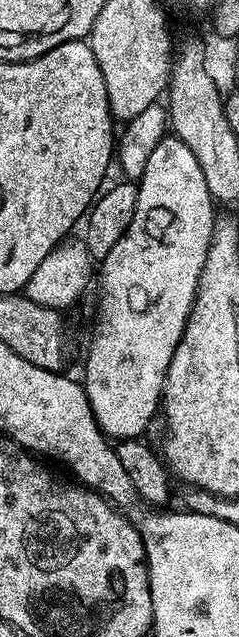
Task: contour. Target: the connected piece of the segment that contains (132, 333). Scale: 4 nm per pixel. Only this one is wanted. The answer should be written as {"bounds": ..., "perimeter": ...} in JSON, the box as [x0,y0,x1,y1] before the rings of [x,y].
{"bounds":[82,136,216,442],"perimeter":[[[167,136],[163,138],[160,144],[156,144],[156,149],[153,150],[152,156],[148,156],[148,168],[137,183],[137,188],[138,199],[136,200],[136,212],[132,216],[132,224],[128,224],[128,232],[124,232],[124,236],[120,236],[116,248],[112,248],[112,252],[108,252],[108,256],[101,259],[98,268],[98,279],[96,282],[96,286],[98,284],[100,288],[98,294],[98,314],[94,324],[94,336],[88,348],[84,376],[82,376],[82,383],[86,387],[86,395],[89,398],[90,407],[96,416],[97,424],[101,428],[102,433],[109,439],[120,442],[141,437],[144,434],[142,432],[147,428],[154,414],[157,415],[159,411],[167,369],[171,364],[172,356],[175,355],[176,344],[183,338],[190,310],[194,306],[194,298],[198,294],[200,272],[204,268],[204,260],[208,256],[210,242],[214,239],[214,228],[216,225],[216,217],[214,218],[216,203],[213,196],[209,194],[204,174],[200,170],[196,156],[193,155],[192,149],[188,148],[186,143],[175,136]]]}

